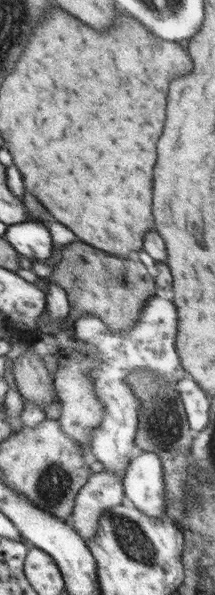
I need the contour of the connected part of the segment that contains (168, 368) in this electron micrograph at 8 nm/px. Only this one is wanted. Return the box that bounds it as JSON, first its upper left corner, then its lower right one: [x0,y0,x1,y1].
[74,296,186,478]

